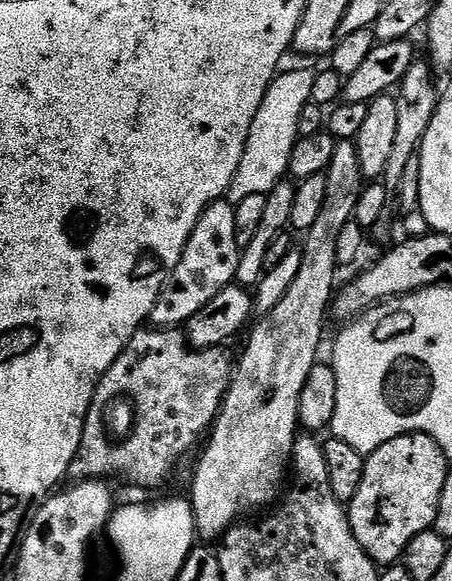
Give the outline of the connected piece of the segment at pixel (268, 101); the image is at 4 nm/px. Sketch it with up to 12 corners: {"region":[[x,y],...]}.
{"region":[[316,72],[275,76],[230,183],[233,205],[287,179]]}

